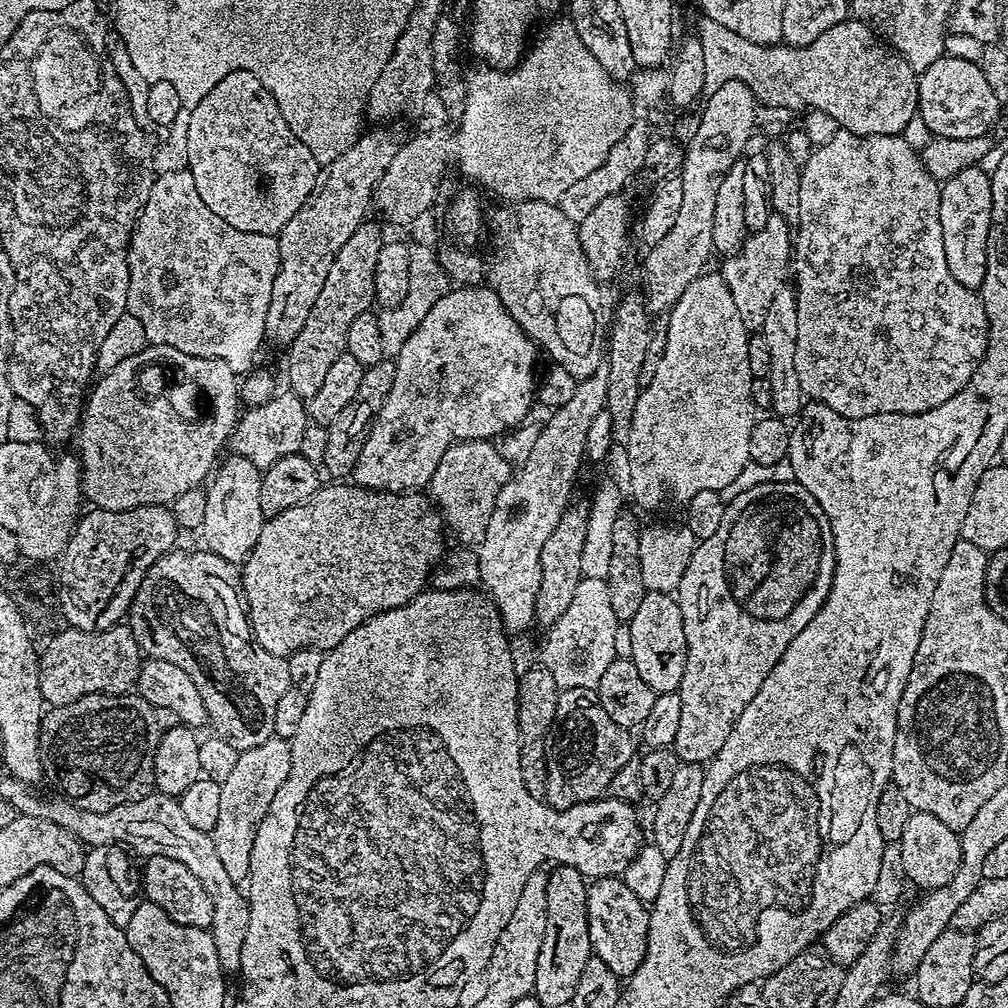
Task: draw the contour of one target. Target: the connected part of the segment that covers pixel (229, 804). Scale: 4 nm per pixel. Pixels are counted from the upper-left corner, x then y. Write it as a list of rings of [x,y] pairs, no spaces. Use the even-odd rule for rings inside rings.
[[[273,735],[262,746],[254,746],[240,753],[238,762],[234,762],[234,770],[224,780],[219,781],[218,820],[214,822],[211,836],[214,851],[218,854],[222,867],[237,882],[248,879],[250,870],[250,850],[254,848],[256,827],[268,813],[274,794],[286,782],[286,774],[290,772],[292,749],[287,739]]]

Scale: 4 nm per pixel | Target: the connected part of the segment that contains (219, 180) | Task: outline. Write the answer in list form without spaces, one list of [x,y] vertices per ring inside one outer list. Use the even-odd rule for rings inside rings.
[[[235,70],[221,75],[192,106],[192,113],[186,117],[184,154],[186,170],[191,174],[196,187],[196,197],[234,230],[279,233],[284,223],[302,206],[306,195],[309,157],[304,149],[297,144],[295,136],[274,119],[269,101],[261,95],[257,85]]]

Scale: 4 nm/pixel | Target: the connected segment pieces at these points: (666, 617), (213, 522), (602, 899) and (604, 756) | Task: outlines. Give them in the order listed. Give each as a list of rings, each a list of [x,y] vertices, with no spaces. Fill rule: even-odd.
[[[645,591],[637,613],[630,621],[630,628],[630,659],[634,666],[638,666],[638,674],[642,674],[646,686],[650,686],[657,693],[677,691],[682,682],[686,662],[686,630],[682,626],[682,610],[675,595]]]
[[[232,454],[229,457],[224,465],[221,463],[215,469],[214,475],[207,481],[202,533],[204,532],[204,540],[208,543],[205,544],[207,551],[233,562],[242,562],[252,552],[266,519],[258,502],[262,472],[245,456]]]
[[[602,876],[588,884],[588,925],[592,950],[618,977],[630,977],[638,966],[642,966],[648,945],[648,914],[646,904],[634,896],[623,879]]]
[[[595,688],[561,691],[544,746],[546,803],[552,808],[562,809],[601,799],[607,793],[610,778],[633,761],[632,736],[629,729],[618,726],[618,722],[602,710]]]

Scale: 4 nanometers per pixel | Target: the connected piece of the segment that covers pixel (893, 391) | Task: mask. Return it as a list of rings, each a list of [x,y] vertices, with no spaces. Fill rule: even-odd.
[[[838,130],[830,142],[813,147],[809,161],[801,167],[798,202],[794,217],[800,225],[794,228],[794,247],[790,253],[791,271],[796,271],[796,300],[794,299],[795,340],[792,355],[792,375],[801,393],[809,401],[830,406],[849,420],[867,420],[879,412],[918,414],[942,406],[974,374],[976,365],[988,346],[988,324],[983,302],[973,289],[962,286],[950,274],[946,266],[946,250],[942,246],[940,222],[941,185],[921,166],[917,149],[904,141],[903,135],[859,136],[856,133]]]

